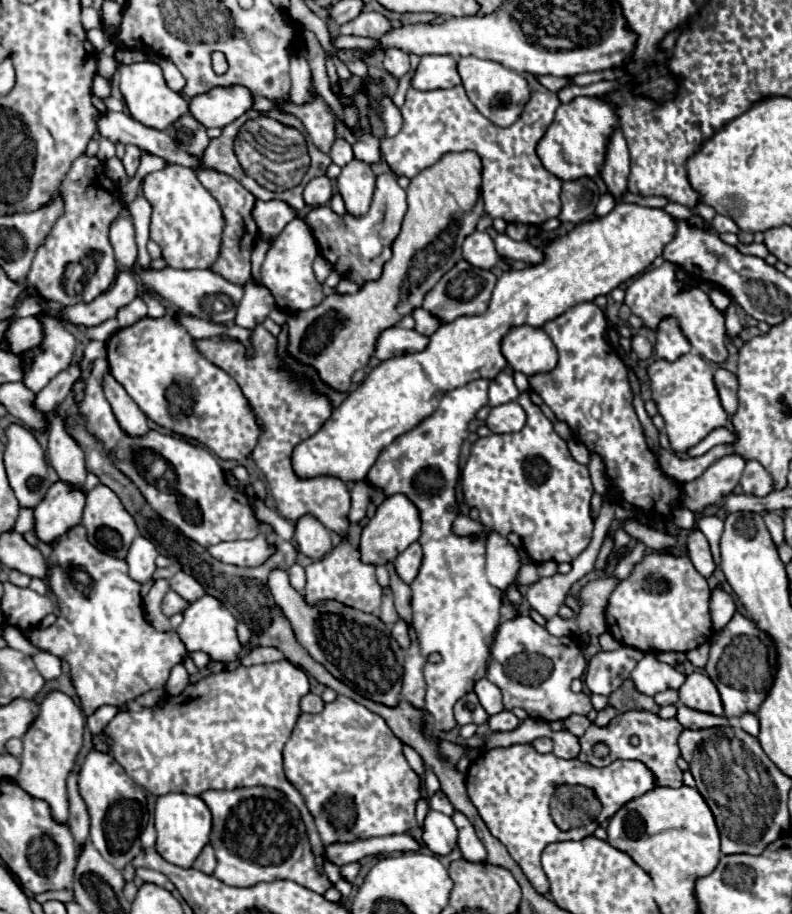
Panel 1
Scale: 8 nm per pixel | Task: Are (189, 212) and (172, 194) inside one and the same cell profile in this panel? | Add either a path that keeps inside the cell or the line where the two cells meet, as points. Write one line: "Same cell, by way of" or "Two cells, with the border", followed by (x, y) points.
Same cell, by way of (182, 203)

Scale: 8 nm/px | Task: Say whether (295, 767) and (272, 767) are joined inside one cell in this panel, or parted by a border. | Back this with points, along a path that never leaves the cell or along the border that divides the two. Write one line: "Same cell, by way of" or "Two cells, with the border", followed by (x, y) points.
Two cells, with the border (303, 712), (295, 724), (290, 738), (284, 745), (282, 751), (283, 770), (288, 781), (302, 795), (307, 810), (313, 815), (315, 826), (322, 842)

